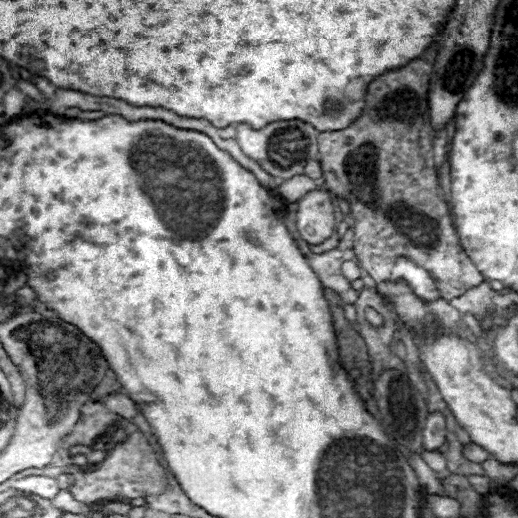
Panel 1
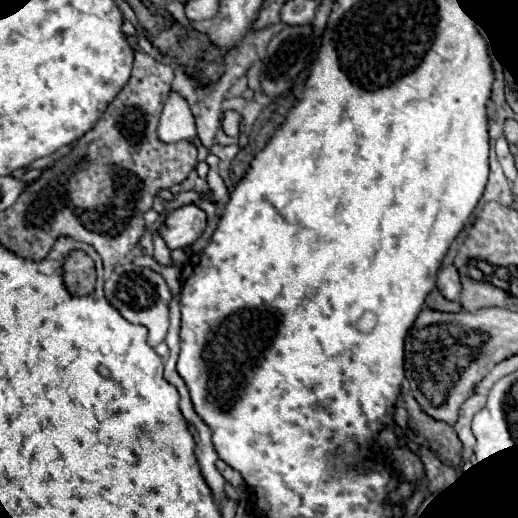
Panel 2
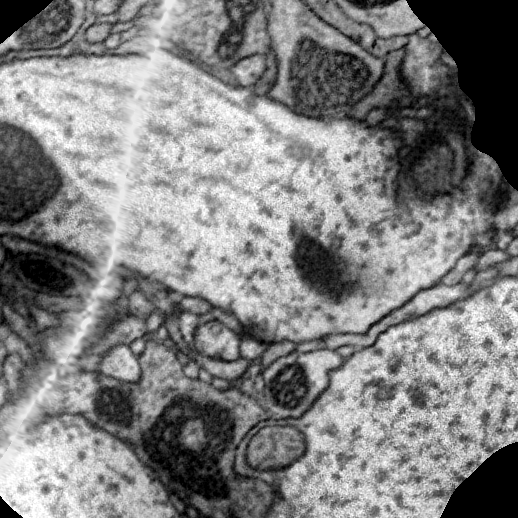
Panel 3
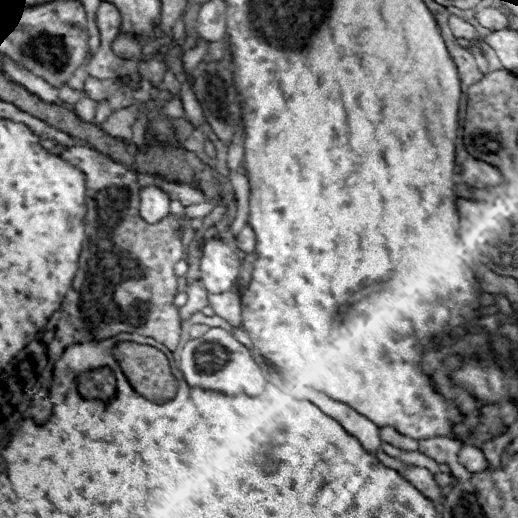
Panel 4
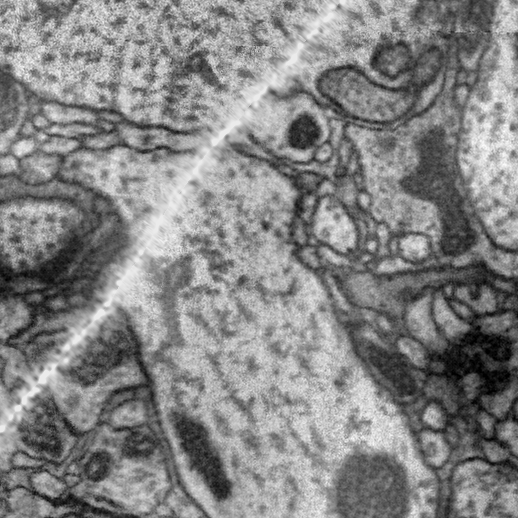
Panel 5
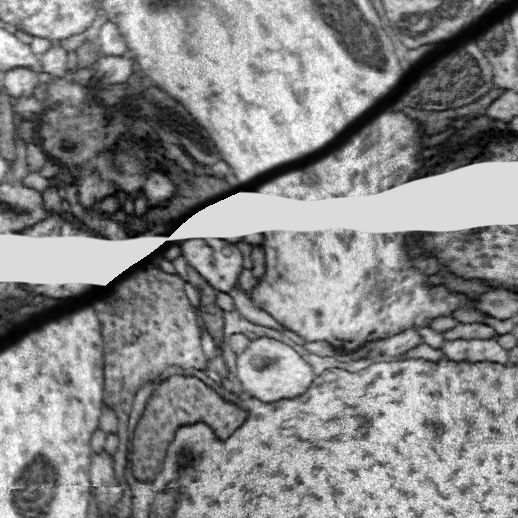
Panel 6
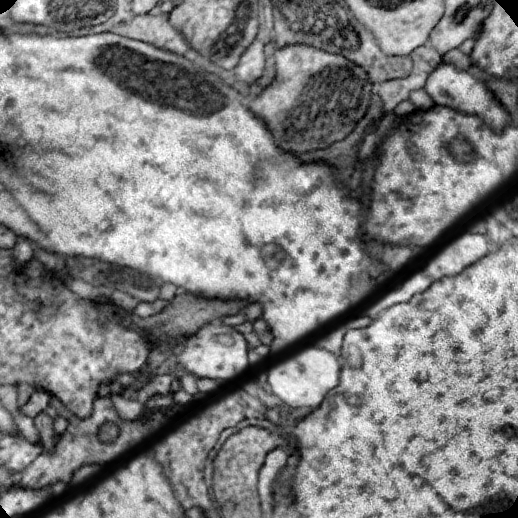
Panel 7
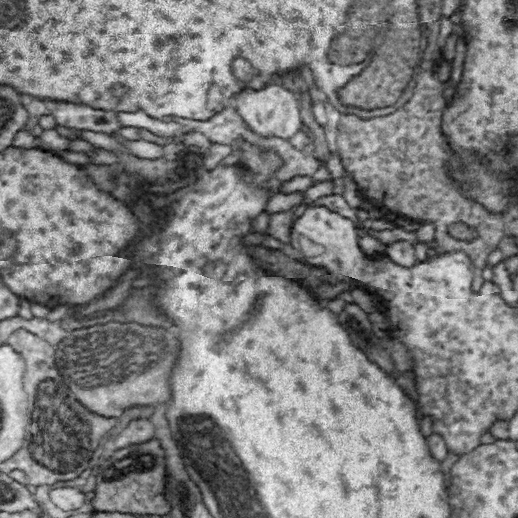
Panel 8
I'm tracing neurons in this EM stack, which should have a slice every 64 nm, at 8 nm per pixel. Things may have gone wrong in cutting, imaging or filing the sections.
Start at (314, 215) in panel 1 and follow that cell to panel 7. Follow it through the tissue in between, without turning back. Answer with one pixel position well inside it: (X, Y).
(217, 351)

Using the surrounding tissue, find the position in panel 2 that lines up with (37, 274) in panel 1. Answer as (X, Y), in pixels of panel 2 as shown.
(385, 428)

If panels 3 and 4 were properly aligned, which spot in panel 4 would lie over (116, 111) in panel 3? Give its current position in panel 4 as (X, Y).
(394, 73)

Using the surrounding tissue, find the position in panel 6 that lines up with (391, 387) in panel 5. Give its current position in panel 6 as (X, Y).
(163, 96)

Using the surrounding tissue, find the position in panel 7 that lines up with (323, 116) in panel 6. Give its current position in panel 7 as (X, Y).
(207, 177)

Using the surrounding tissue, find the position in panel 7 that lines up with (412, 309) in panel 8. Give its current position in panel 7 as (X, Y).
(107, 330)

